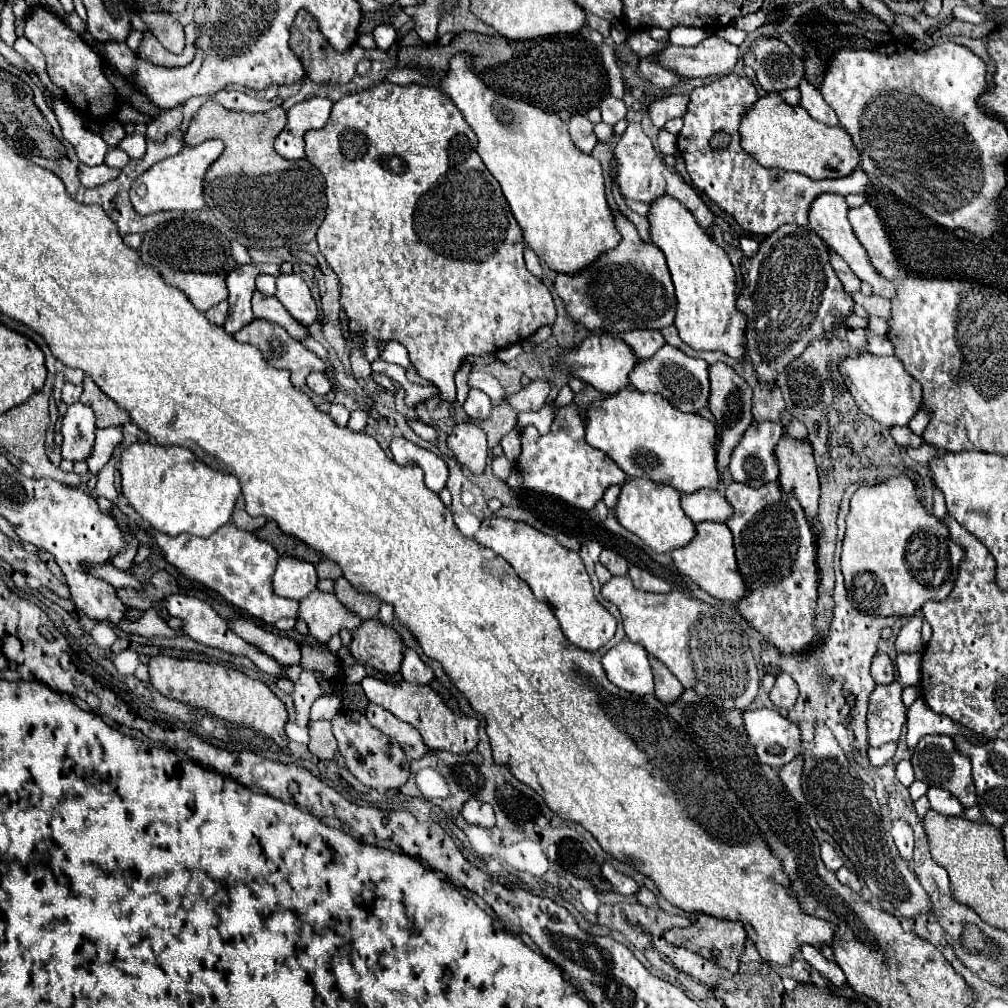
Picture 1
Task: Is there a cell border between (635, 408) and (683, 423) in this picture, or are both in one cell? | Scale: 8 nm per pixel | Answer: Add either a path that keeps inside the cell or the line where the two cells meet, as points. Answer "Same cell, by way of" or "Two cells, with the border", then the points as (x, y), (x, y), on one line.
Same cell, by way of (659, 417)

